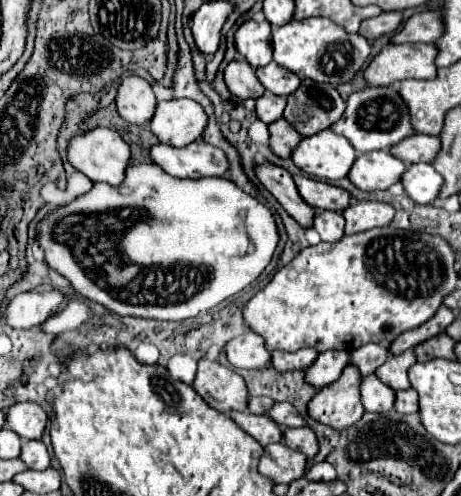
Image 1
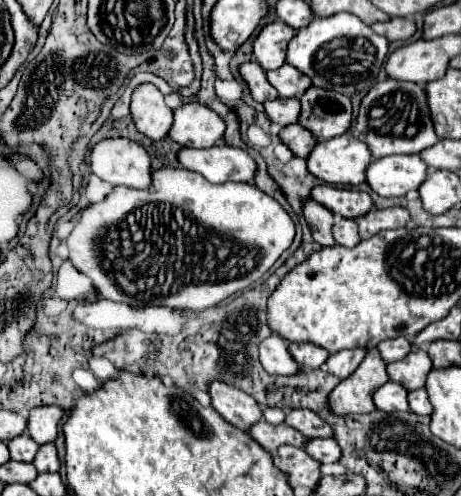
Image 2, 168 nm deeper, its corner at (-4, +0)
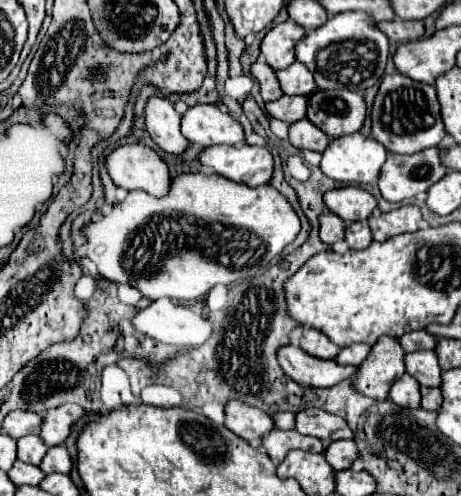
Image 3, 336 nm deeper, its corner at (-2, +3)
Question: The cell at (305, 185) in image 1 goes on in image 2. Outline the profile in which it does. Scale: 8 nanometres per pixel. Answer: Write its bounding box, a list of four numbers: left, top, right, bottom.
[311,185,373,219]

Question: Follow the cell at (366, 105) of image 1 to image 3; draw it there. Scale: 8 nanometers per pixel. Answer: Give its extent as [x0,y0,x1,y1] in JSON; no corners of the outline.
[371,72,445,154]

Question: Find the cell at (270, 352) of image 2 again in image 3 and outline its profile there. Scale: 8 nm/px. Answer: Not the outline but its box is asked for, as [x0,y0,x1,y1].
[277,344,357,388]

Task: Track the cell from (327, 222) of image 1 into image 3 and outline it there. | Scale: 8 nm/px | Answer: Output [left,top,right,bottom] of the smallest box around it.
[345,222,371,248]

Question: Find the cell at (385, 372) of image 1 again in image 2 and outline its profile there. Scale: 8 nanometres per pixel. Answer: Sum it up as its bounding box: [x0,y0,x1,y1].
[387,349,433,391]

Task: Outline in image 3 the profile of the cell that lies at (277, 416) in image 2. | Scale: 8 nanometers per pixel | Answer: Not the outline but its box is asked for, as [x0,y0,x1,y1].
[273,412,295,430]

